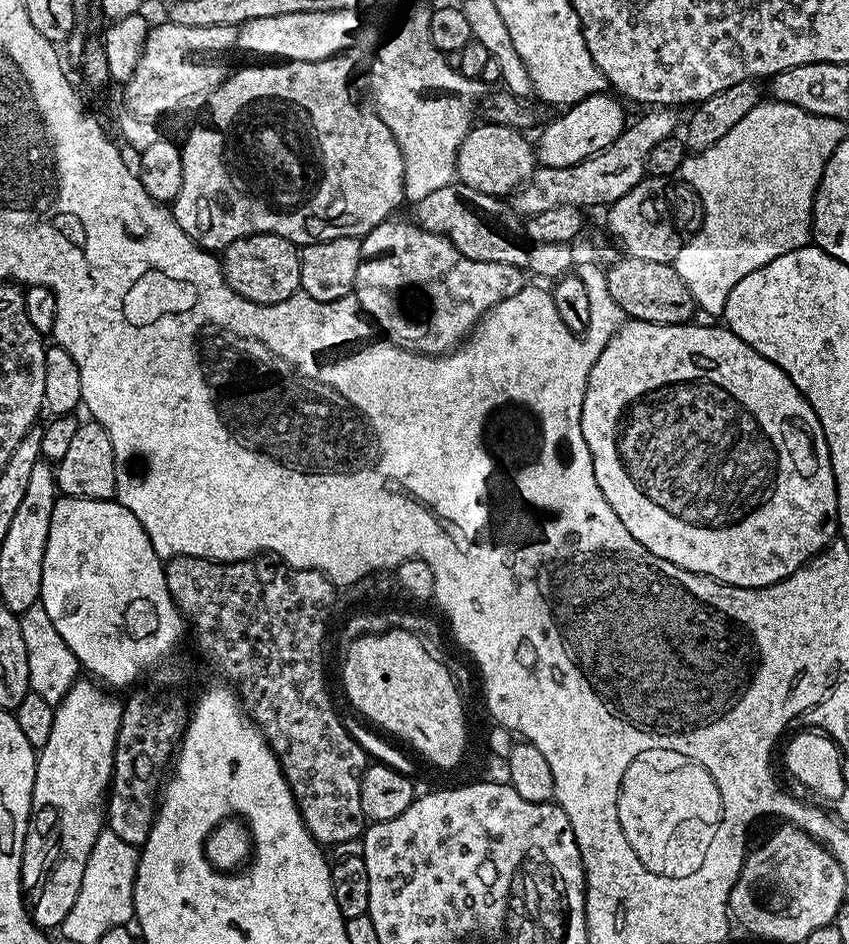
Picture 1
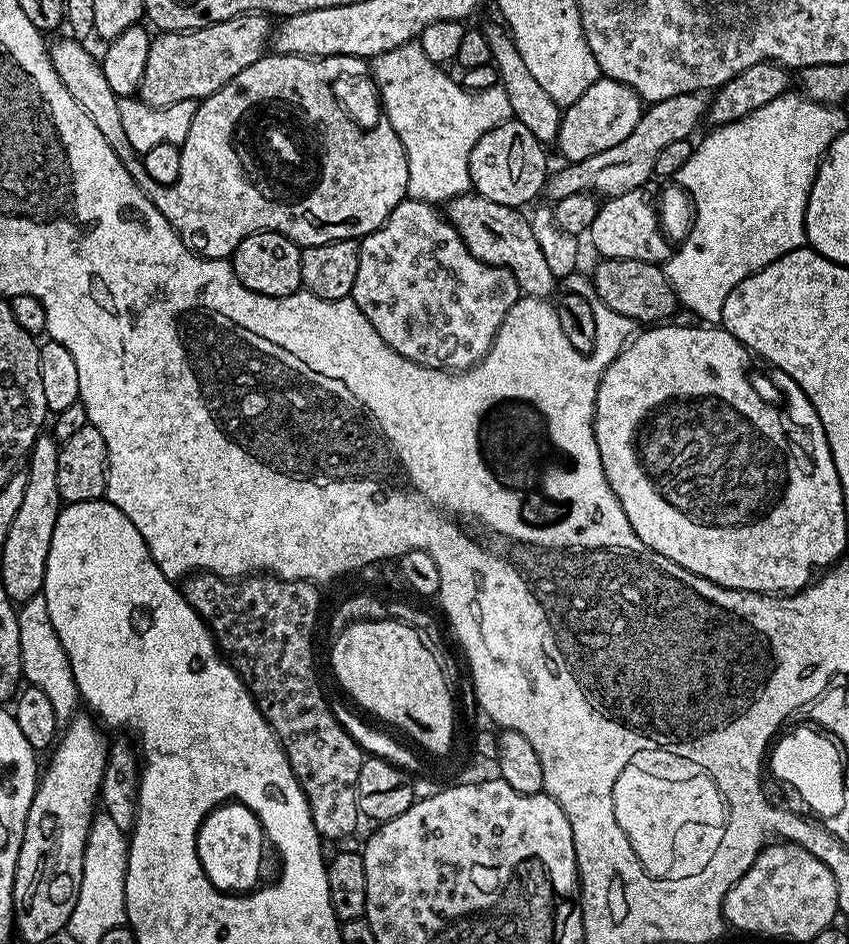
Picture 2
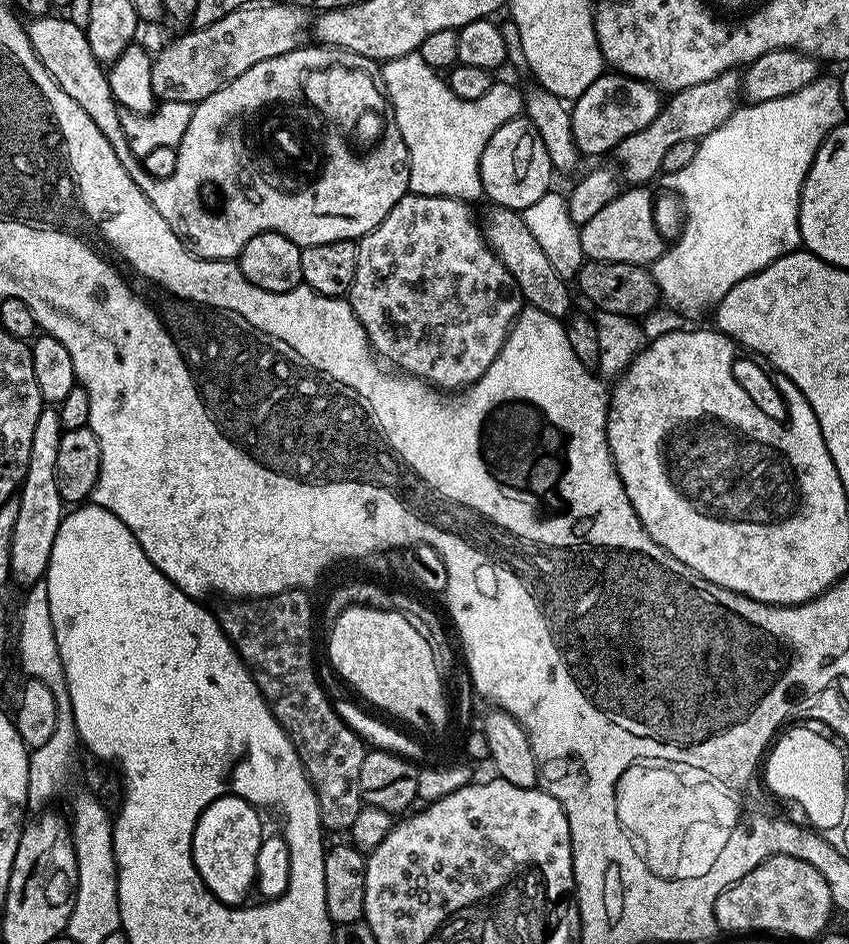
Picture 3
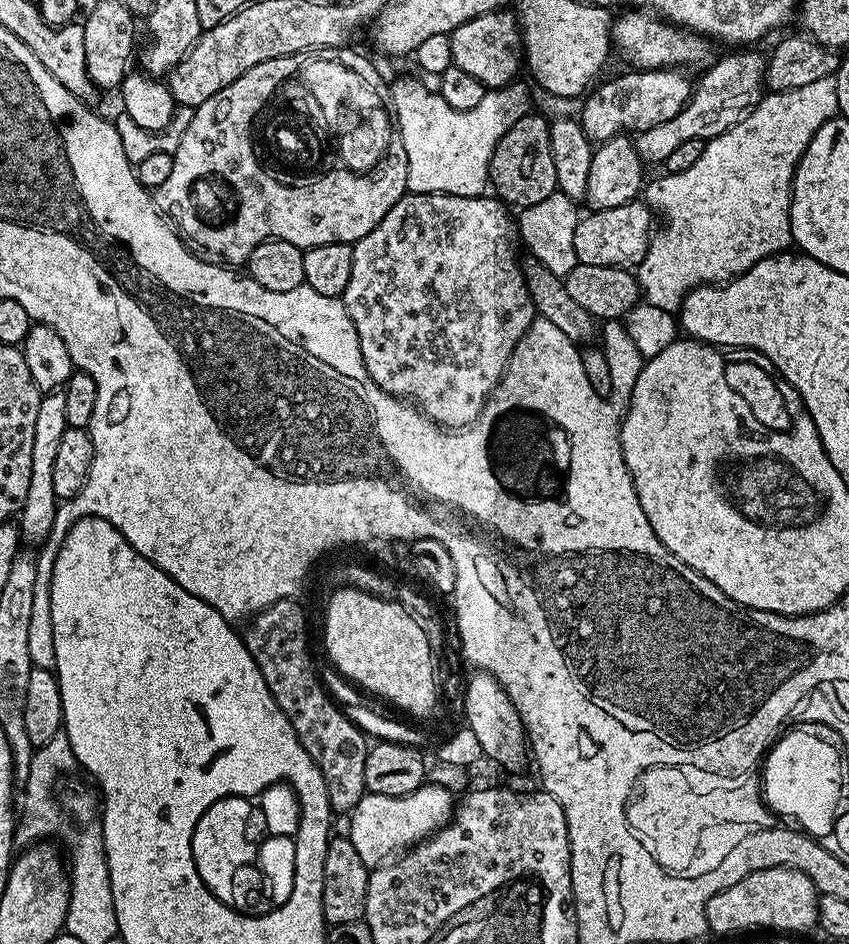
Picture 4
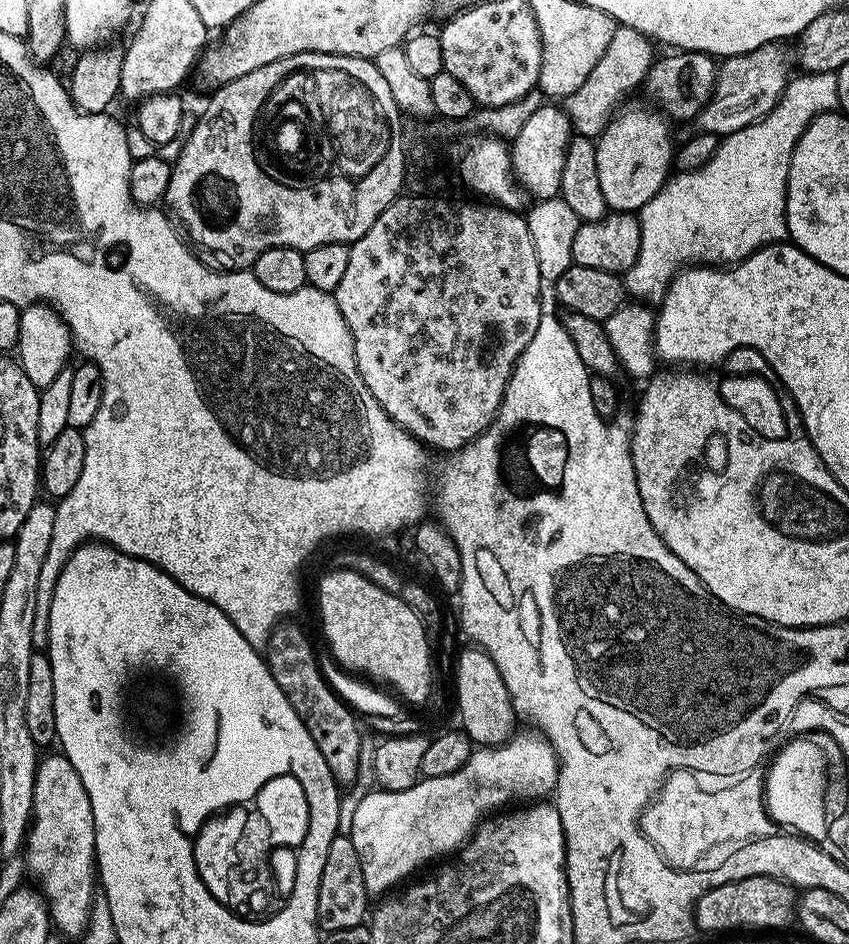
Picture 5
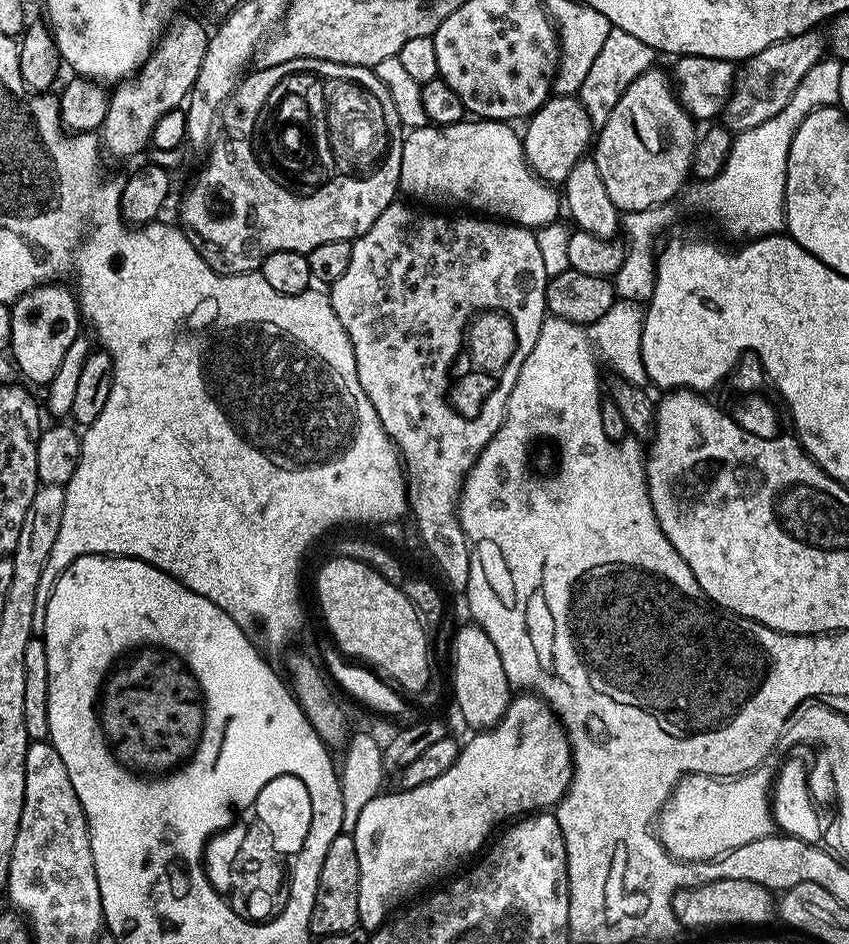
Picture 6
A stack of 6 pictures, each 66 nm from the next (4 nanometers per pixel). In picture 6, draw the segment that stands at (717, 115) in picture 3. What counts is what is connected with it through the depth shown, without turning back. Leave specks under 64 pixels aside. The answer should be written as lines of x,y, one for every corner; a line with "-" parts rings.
813,30
791,36
785,40
766,46
766,50
758,50
749,60
739,65
734,76
732,94
724,104
722,123
732,133
745,132
754,126
762,126
766,118
774,118
774,114
782,111
782,106
790,102
794,90
798,90
798,82
806,78
810,66
814,66
826,56
826,36
823,31

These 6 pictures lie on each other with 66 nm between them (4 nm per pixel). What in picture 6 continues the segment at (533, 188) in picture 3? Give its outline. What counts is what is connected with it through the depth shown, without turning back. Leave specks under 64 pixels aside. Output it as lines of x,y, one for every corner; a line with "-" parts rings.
551,95
546,103
527,121
528,129
523,129
522,139
524,142
524,157
528,159
532,171
542,180
547,180
553,186
563,185
566,174
574,170
574,166
579,160
585,159
587,150
594,140
594,127
587,116
586,110
580,104
576,96

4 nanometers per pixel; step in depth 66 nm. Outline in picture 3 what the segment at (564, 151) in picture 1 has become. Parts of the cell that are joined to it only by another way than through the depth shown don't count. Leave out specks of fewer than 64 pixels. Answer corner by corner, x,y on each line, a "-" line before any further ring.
619,74
599,76
571,105
574,142
585,157
611,153
630,134
650,126
662,107
662,96
652,85

